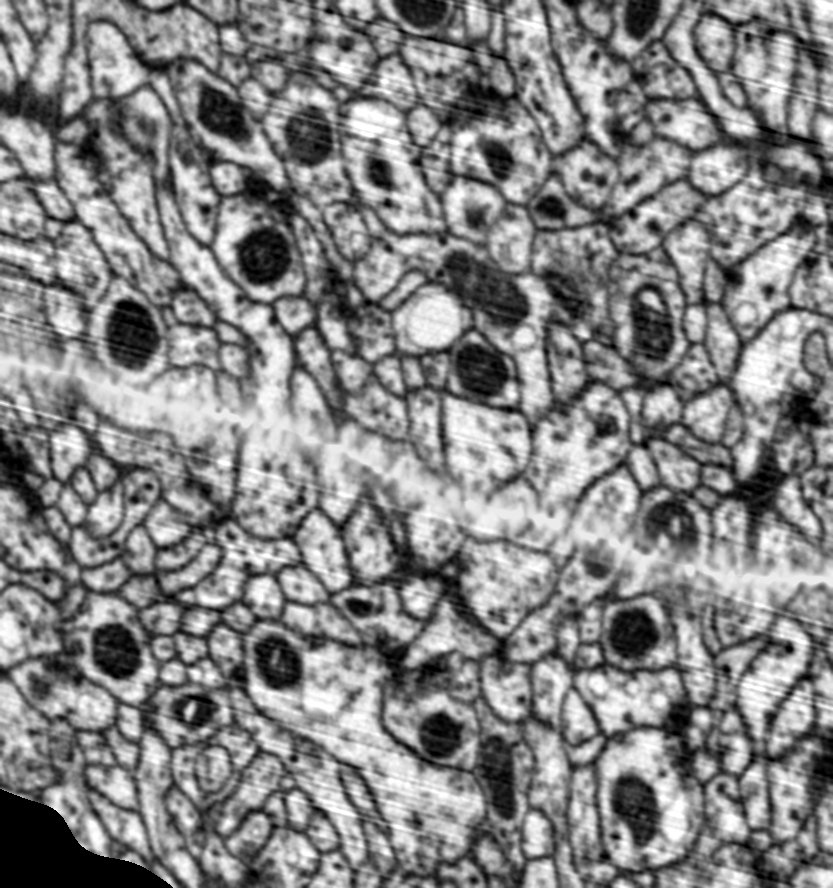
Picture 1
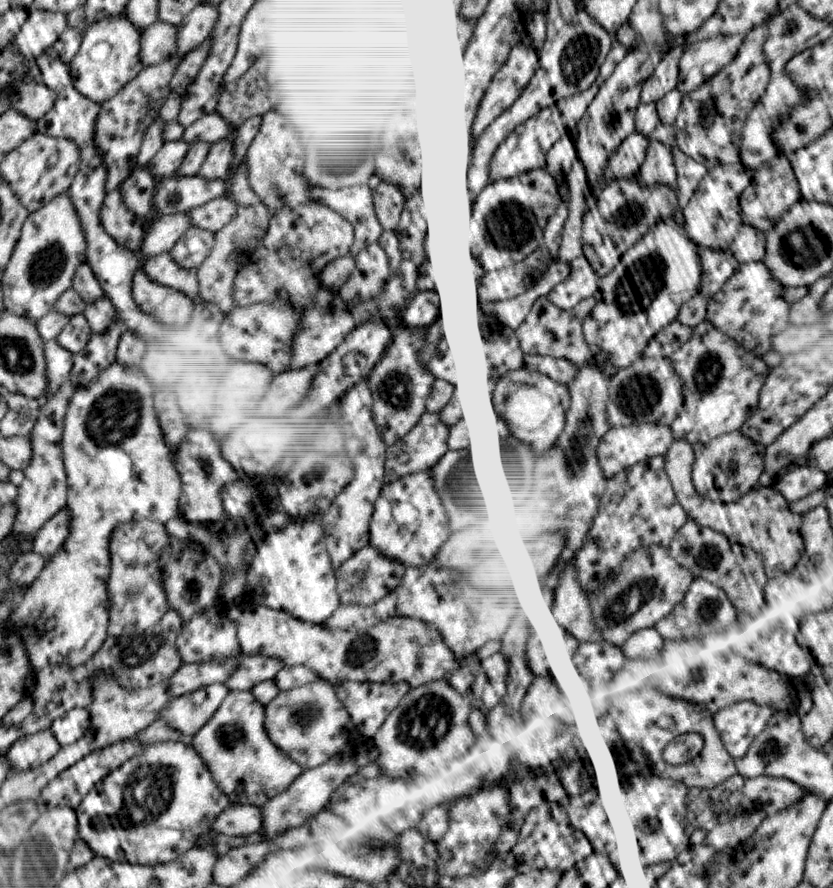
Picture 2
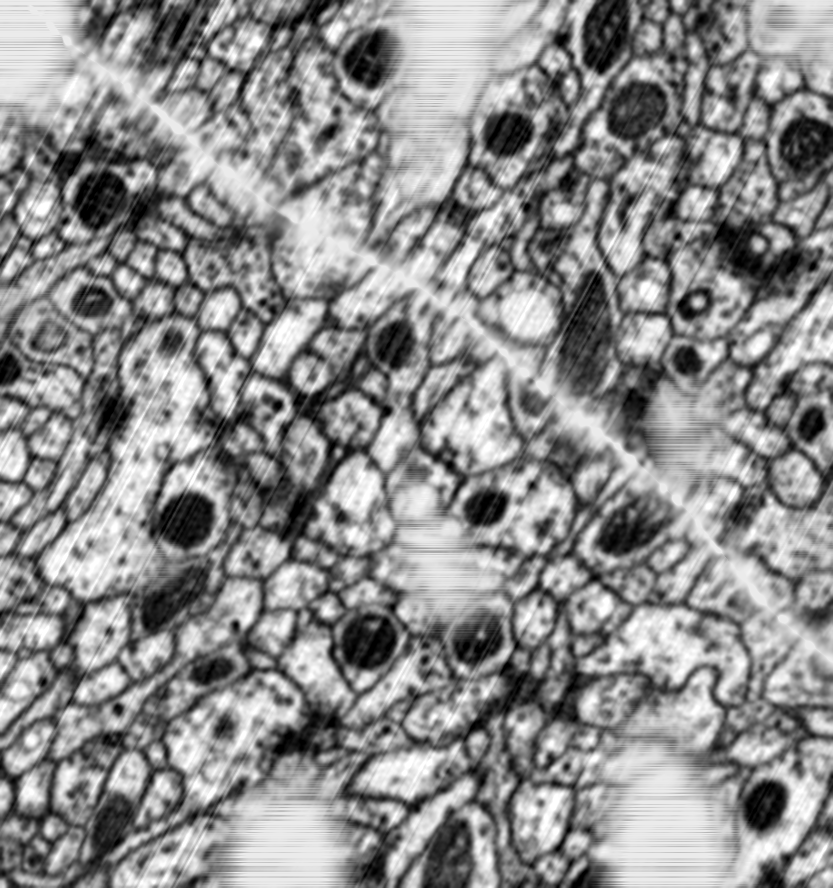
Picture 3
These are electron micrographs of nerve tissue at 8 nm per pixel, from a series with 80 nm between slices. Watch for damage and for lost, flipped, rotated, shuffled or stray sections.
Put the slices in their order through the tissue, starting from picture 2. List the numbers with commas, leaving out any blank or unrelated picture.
2, 1, 3

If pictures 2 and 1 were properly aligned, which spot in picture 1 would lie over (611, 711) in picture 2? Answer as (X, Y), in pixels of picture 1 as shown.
(748, 400)

